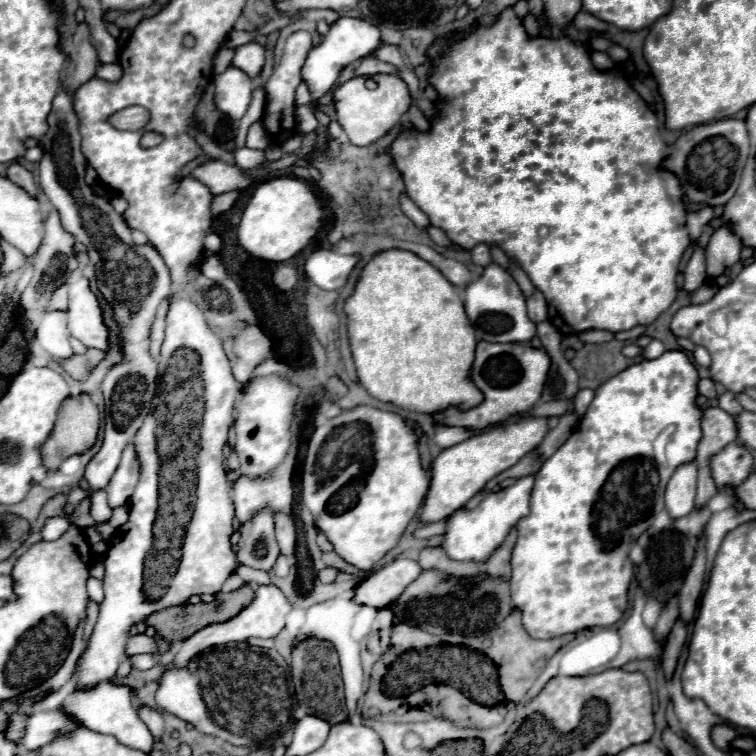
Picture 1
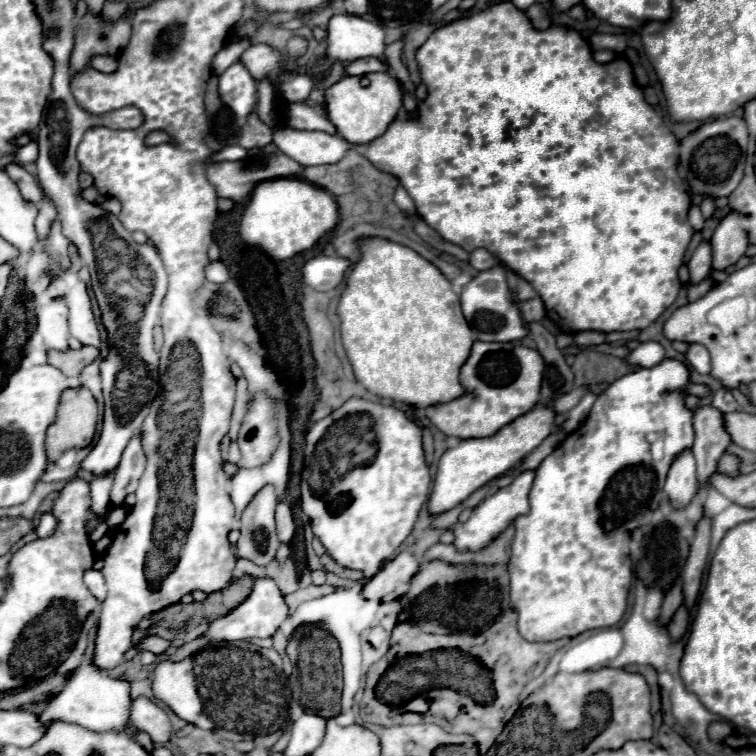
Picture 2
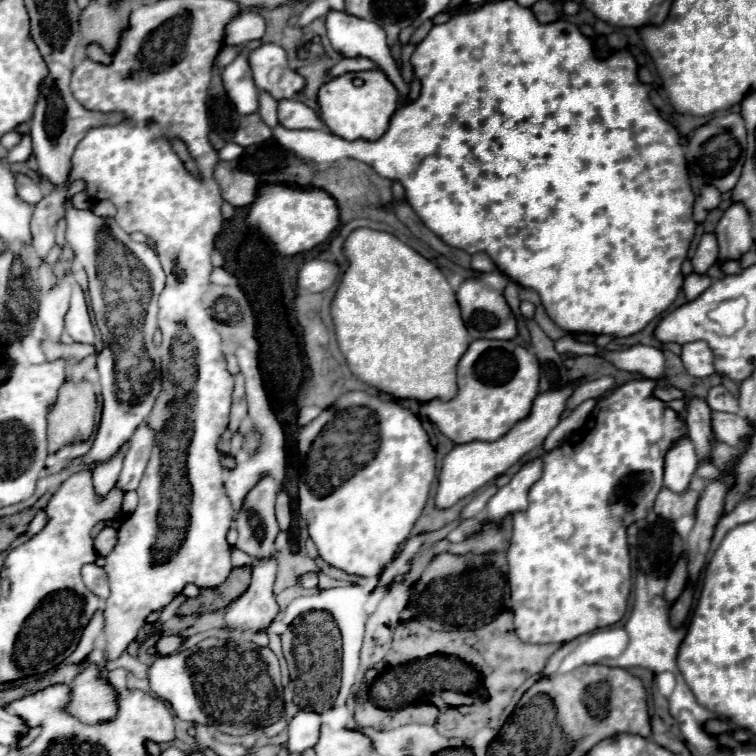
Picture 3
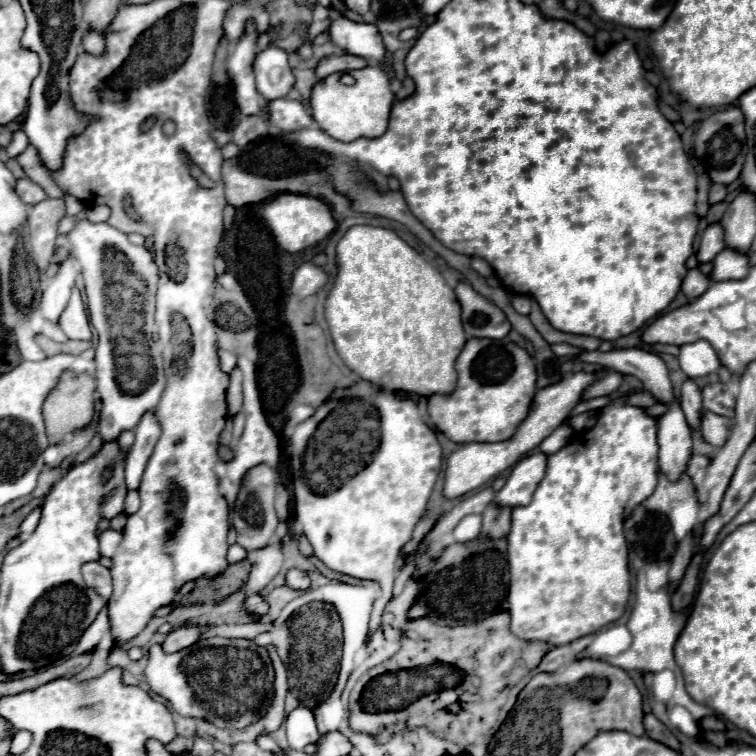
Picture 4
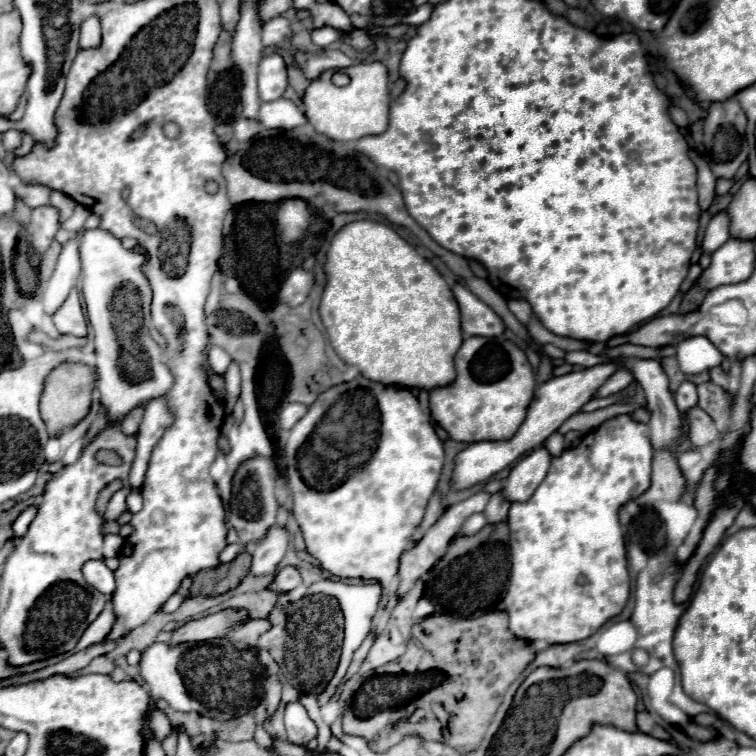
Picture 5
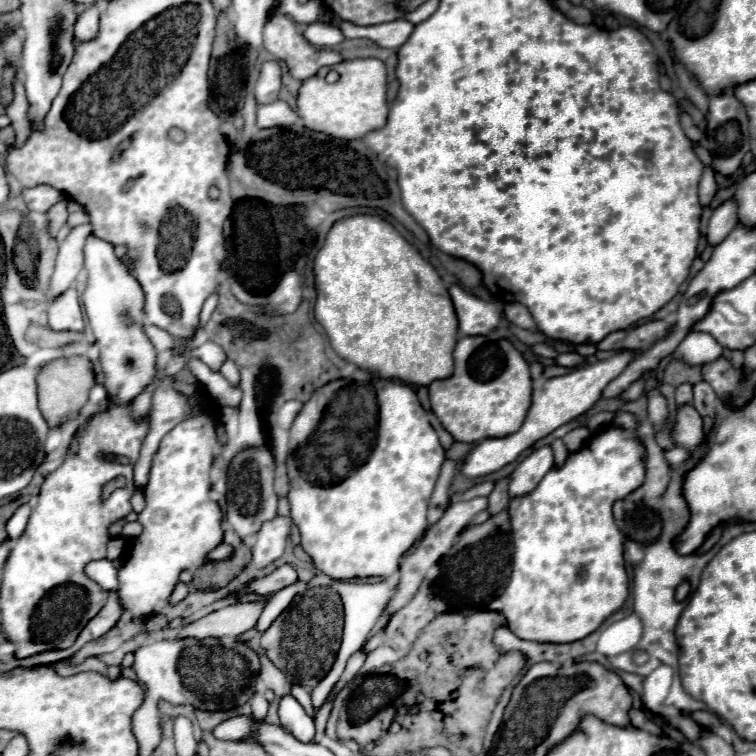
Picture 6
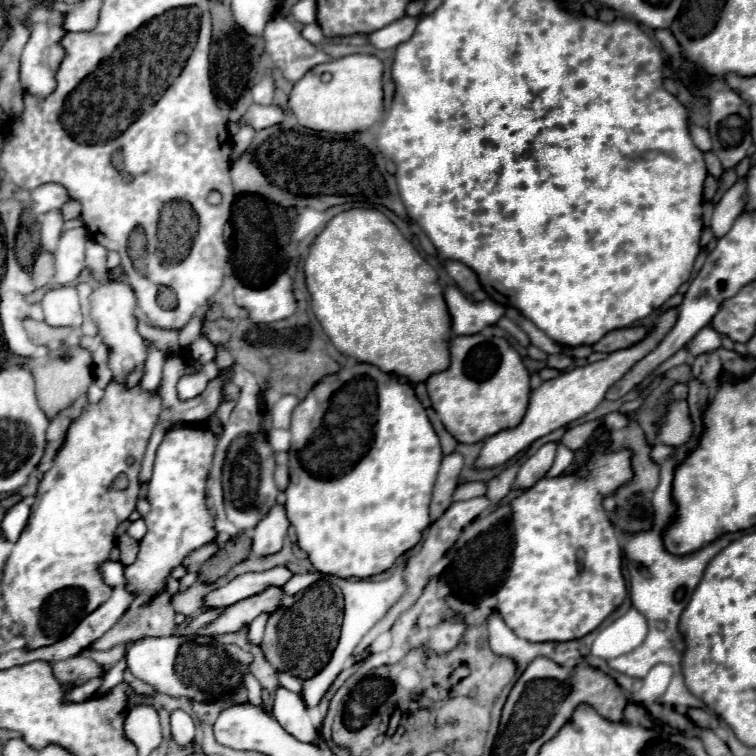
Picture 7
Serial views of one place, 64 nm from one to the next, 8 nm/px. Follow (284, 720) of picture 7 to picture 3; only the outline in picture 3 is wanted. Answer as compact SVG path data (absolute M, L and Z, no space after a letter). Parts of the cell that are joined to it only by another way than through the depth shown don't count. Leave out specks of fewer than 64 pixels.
M298 712L288 726L288 752L302 754L306 748L314 748L320 736L320 716L316 712Z

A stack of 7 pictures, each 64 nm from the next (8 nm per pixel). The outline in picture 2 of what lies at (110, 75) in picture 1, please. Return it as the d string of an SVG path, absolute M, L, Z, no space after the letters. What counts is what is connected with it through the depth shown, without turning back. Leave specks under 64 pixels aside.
M94 56L92 58L92 68L96 68L98 72L116 72L116 58L112 56Z

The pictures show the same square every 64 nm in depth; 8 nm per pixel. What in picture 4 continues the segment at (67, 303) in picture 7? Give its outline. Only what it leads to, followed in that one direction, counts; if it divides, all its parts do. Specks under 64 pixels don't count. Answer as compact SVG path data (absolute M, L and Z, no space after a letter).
M74 288L72 298L70 298L64 314L60 316L60 328L72 340L92 340L92 330L90 330L86 308L84 308L78 288Z

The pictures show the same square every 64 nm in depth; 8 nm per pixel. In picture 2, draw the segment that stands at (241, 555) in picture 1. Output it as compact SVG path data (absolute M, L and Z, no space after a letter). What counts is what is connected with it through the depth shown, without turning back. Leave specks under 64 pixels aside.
M264 486L240 520L240 540L236 544L238 558L246 558L256 566L268 566L278 552L278 536L274 526L276 494L272 486Z

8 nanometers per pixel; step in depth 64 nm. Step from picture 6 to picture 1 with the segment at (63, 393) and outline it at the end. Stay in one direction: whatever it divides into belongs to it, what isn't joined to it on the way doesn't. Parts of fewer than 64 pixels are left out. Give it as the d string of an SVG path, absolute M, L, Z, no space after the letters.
M80 394L78 398L68 398L62 404L60 412L58 412L58 420L56 420L56 426L52 430L50 440L42 446L42 464L48 470L58 470L62 460L66 460L66 458L70 458L74 454L82 454L82 452L90 450L98 440L98 426L100 426L98 408L90 400L88 394Z

